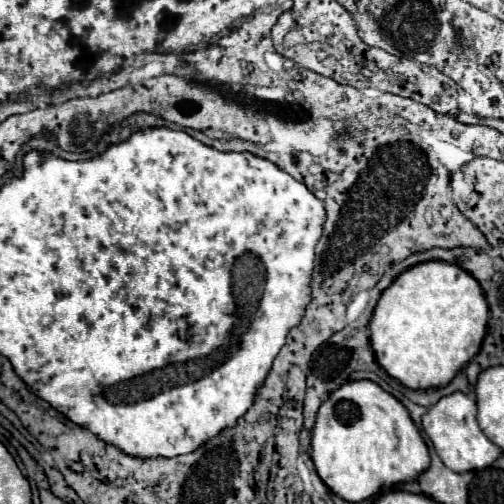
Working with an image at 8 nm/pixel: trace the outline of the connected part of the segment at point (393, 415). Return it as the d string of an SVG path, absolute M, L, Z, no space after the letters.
M370 380L346 382L322 402L310 456L324 484L348 502L362 502L382 488L412 482L430 466L428 448L404 404Z

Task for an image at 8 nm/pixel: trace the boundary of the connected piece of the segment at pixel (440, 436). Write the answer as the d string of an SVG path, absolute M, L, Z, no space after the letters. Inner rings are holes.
M454 392L450 396L440 398L438 404L432 406L424 414L422 426L424 426L424 432L428 434L428 438L432 440L436 454L454 472L470 472L470 470L488 468L500 456L500 448L496 444L492 444L478 426L474 398L470 398L462 392Z

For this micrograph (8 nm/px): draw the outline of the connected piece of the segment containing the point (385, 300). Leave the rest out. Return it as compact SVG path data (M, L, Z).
M426 262L402 272L390 288L386 288L376 304L374 316L370 320L370 344L376 354L378 364L398 382L412 390L428 390L446 386L460 370L470 362L482 344L488 322L488 304L482 296L482 288L474 276L456 264L446 262Z

